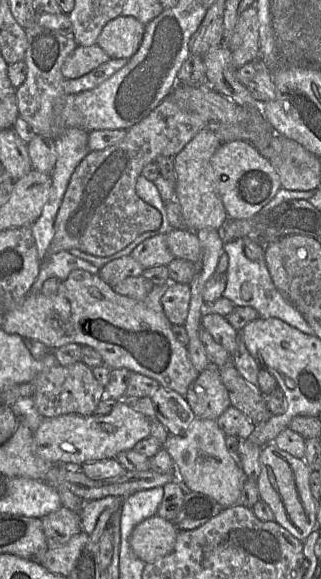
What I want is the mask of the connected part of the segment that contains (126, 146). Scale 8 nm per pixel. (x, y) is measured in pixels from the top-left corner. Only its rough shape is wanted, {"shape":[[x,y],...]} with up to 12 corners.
{"shape":[[169,94],[76,167],[48,255],[98,257],[159,229],[135,190],[209,123]]}

